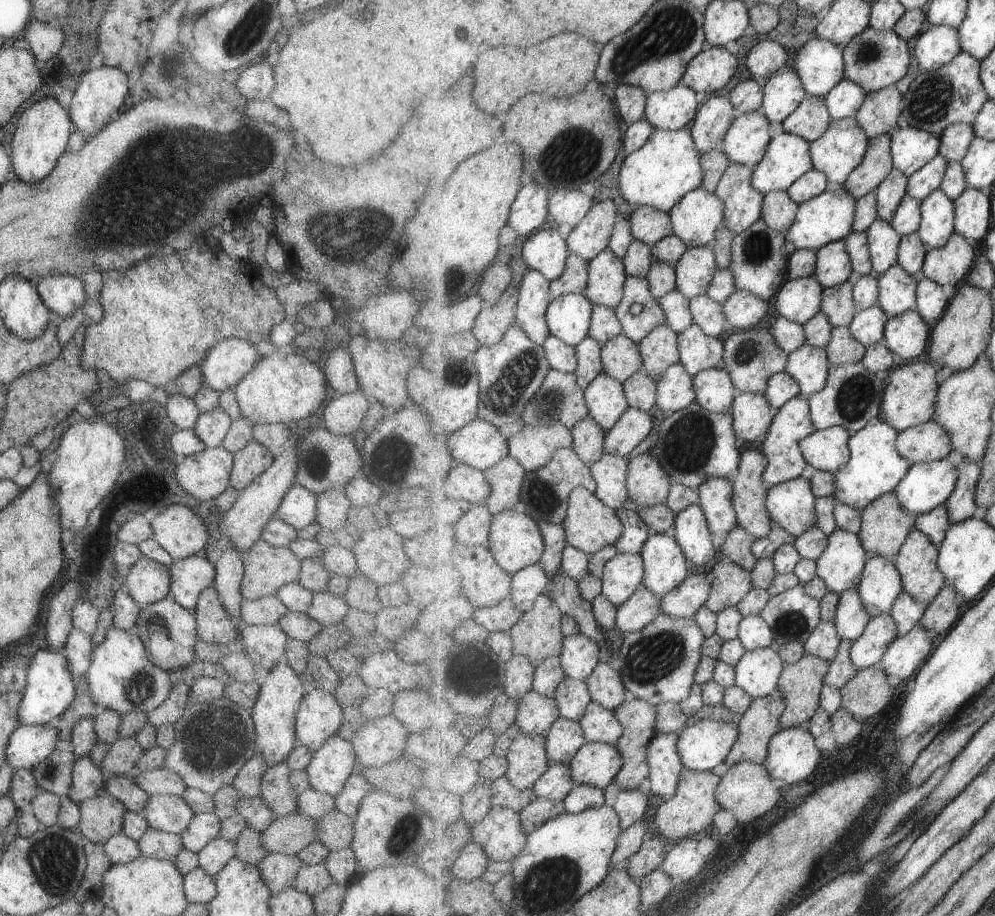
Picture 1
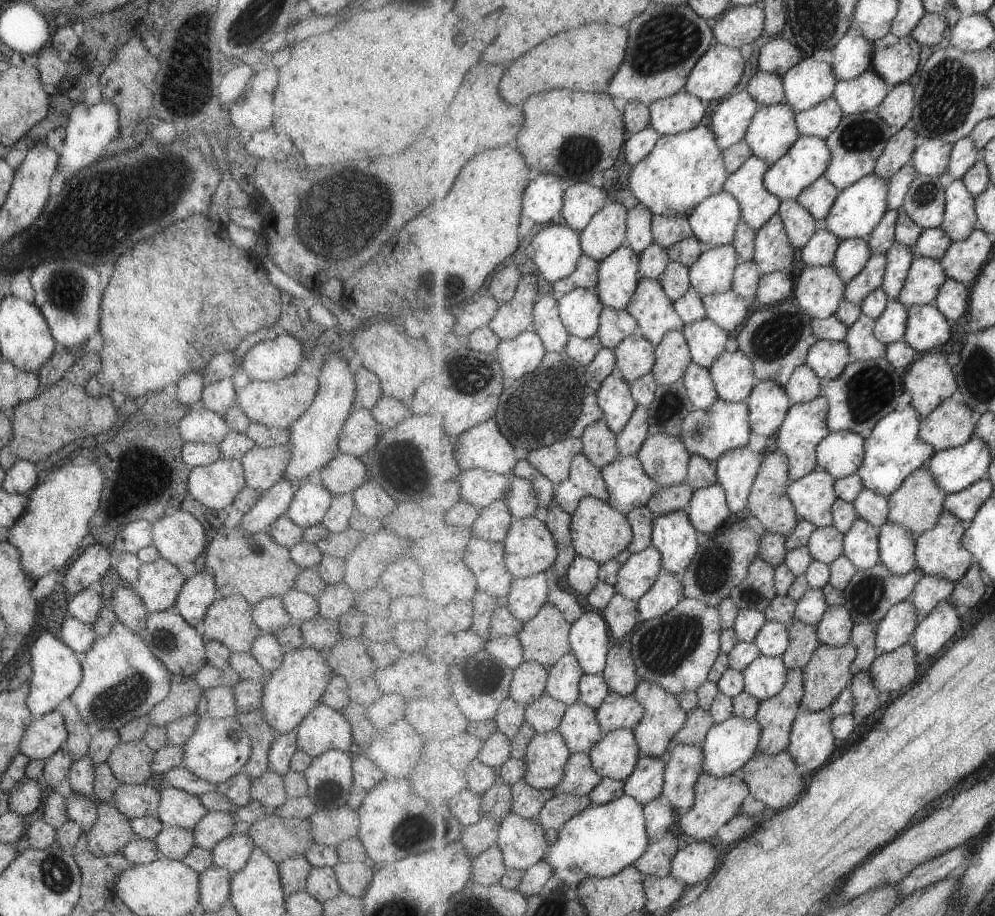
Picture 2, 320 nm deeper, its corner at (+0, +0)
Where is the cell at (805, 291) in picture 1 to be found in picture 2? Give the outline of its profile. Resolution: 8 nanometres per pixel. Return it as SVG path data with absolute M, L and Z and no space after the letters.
M835 265L807 267L796 281L791 298L813 319L826 319L836 314L846 299L847 283Z

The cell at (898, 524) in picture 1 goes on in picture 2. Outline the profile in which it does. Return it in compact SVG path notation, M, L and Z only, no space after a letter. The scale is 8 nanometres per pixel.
M927 466L917 469L907 477L907 480L890 496L889 521L906 526L914 538L921 536L925 531L931 530L939 524L940 517L946 510L948 492L934 477L932 470Z

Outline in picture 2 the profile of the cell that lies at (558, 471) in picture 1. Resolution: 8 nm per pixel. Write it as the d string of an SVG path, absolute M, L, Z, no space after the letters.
M579 453L572 461L570 477L559 484L555 501L563 507L563 510L573 514L585 497L600 498L609 502L610 490L602 469L595 466L587 455Z

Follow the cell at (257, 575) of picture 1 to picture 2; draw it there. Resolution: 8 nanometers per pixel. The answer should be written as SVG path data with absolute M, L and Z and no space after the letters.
M223 524L217 527L217 532L205 548L205 564L211 564L209 572L213 572L216 599L239 595L249 605L254 605L265 597L282 595L292 588L300 571L300 568L291 562L288 548L278 545L266 530L249 534L238 526L226 528Z

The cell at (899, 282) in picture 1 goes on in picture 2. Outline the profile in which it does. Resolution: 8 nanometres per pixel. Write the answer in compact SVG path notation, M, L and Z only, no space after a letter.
M916 256L898 300L907 307L931 304L935 306L942 286L949 279L950 276L939 259Z

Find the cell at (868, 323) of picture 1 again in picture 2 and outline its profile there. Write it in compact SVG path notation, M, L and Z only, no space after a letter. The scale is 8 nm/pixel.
M889 301L883 316L876 321L875 336L886 345L906 338L908 307L901 301Z

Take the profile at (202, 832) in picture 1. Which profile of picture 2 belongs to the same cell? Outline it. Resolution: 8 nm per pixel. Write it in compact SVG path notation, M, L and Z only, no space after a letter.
M207 811L207 814L200 818L191 830L194 845L207 852L210 852L222 838L233 832L233 814L221 811Z

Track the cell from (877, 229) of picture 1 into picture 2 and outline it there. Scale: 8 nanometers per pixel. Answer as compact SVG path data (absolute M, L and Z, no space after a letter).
M895 243L887 252L886 277L882 287L891 301L897 301L906 285L912 262L917 256L911 247Z

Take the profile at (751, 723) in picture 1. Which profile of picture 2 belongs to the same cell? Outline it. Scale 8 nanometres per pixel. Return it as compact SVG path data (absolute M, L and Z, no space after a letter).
M790 669L785 688L777 696L760 703L756 714L762 724L759 751L776 755L788 750L795 719L804 710L802 698L805 693L804 671Z

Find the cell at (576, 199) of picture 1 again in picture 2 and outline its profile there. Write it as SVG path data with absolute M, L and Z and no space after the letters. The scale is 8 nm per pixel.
M589 182L569 183L566 186L565 204L562 208L562 217L571 228L581 232L597 214L607 204L607 192L602 187L592 186Z

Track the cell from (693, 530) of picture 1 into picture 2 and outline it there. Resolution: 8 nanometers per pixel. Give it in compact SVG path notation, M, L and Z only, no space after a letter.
M719 482L697 489L685 511L696 529L708 535L715 535L734 519L726 488Z

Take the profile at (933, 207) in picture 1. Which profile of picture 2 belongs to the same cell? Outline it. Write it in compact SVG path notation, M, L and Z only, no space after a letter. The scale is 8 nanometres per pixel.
M955 179L946 188L946 213L941 228L953 241L967 240L979 227L976 197L962 179Z

